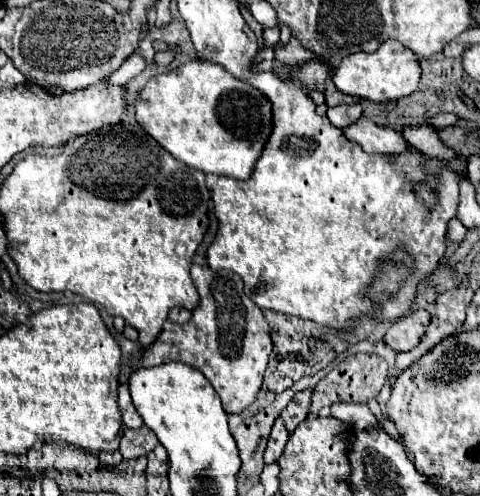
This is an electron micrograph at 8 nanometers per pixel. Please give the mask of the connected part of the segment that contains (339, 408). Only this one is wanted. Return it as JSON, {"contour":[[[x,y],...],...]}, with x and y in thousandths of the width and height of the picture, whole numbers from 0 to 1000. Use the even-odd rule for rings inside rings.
{"contour":[[[700,813],[688,821],[692,841],[725,853],[733,865],[758,865],[788,857],[783,841],[771,833],[767,817],[742,817],[742,813]]]}

